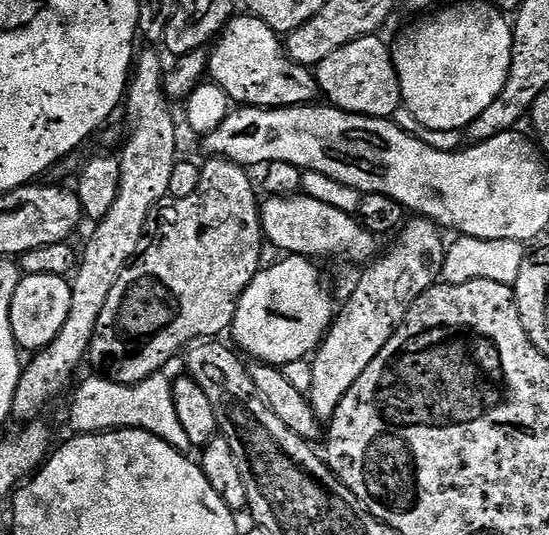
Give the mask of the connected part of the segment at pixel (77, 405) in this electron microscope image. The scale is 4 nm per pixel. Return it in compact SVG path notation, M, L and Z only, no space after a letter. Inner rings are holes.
M93 373L90 379L76 384L72 392L73 404L69 407L69 423L77 435L99 435L102 431L139 429L152 435L158 435L170 443L177 451L189 453L194 450L193 443L187 437L183 425L179 425L179 413L175 413L173 385L170 376L158 373L139 381L135 385L123 385Z

